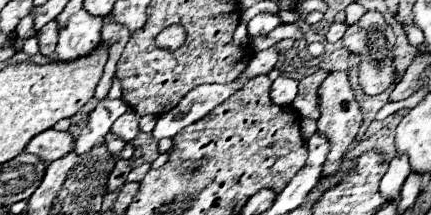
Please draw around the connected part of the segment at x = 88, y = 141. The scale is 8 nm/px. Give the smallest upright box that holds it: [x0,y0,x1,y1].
[75,98,129,154]

